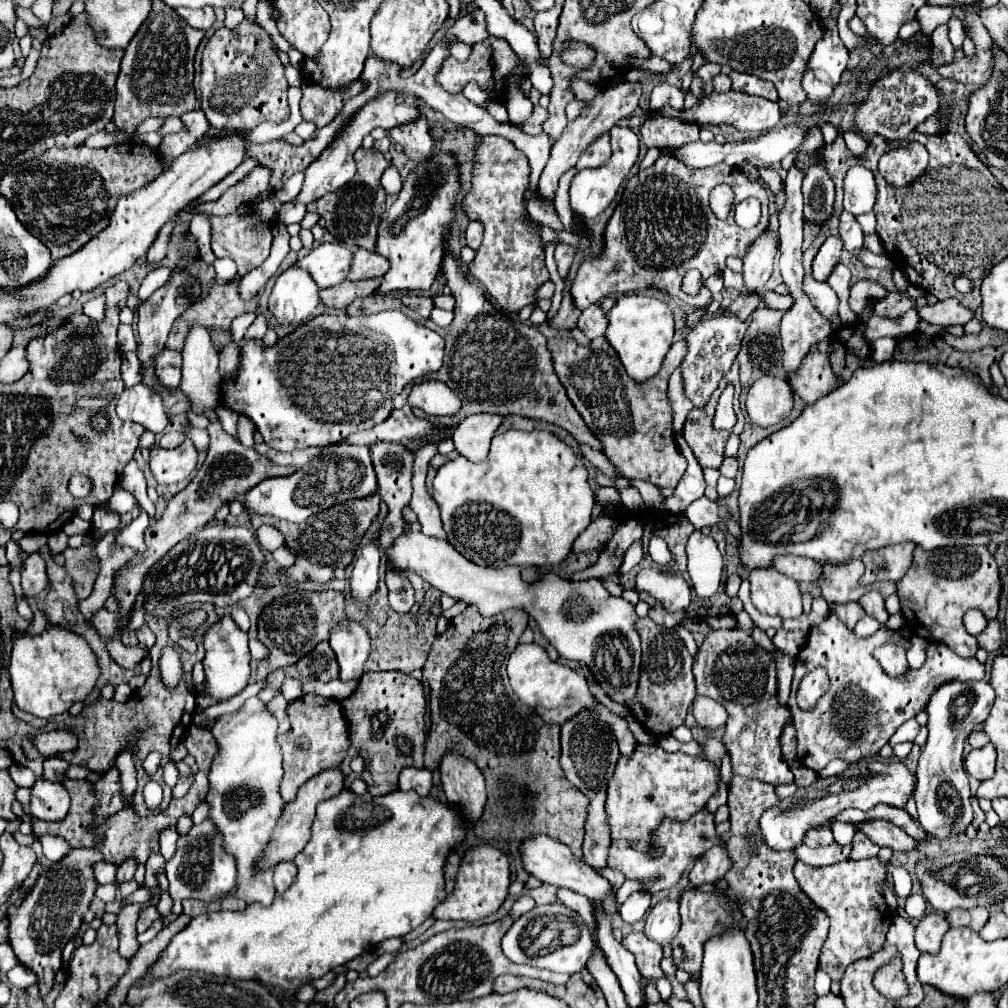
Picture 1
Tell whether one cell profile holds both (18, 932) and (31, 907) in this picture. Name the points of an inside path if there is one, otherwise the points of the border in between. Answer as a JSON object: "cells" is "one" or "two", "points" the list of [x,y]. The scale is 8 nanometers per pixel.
{"cells":"one","points":[[21,919]]}

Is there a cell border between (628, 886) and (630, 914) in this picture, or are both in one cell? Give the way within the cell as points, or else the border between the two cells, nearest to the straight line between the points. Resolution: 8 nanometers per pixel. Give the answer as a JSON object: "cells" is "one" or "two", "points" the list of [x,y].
{"cells":"two","points":[[617,906],[621,906],[633,893],[636,893],[637,891],[645,891]]}

